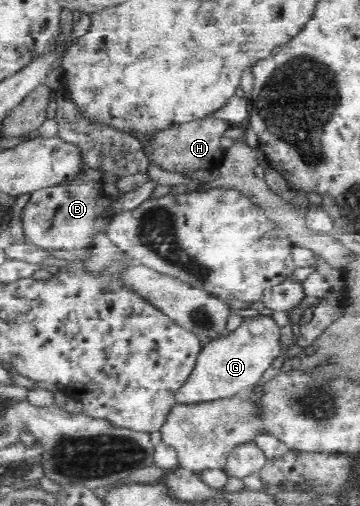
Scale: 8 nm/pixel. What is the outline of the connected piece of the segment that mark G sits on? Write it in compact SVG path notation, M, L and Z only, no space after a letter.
M258 314L246 318L236 331L216 341L204 342L188 380L175 393L178 404L202 404L224 398L254 387L281 353L280 329L272 316Z

